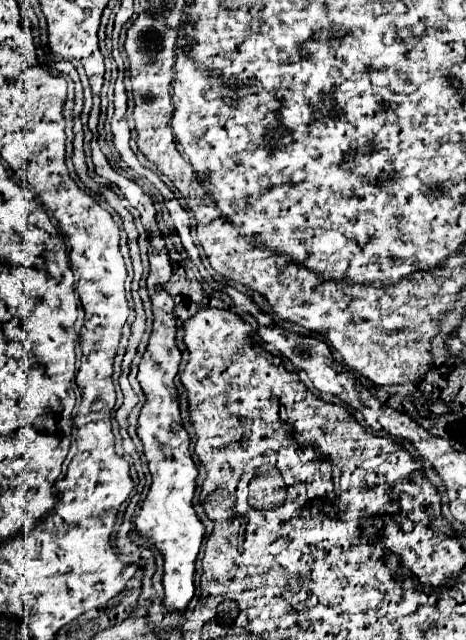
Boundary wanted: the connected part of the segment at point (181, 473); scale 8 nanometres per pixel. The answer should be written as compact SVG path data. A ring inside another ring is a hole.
M162 239L158 243L160 243L160 251L152 253L150 257L150 277L148 277L154 329L148 339L148 349L138 365L138 383L146 395L146 403L138 417L138 437L144 445L144 455L148 459L152 487L142 503L140 515L136 517L136 529L142 539L148 539L160 551L164 559L162 607L182 615L194 595L194 561L200 551L204 527L192 509L192 497L196 487L194 481L198 471L188 453L190 437L182 427L180 409L178 409L178 391L174 385L174 377L180 365L180 351L176 347L176 325L174 325L174 313L172 313L174 301L164 289L164 283L170 279L170 273L172 273L172 267L170 267L172 263L162 245Z

